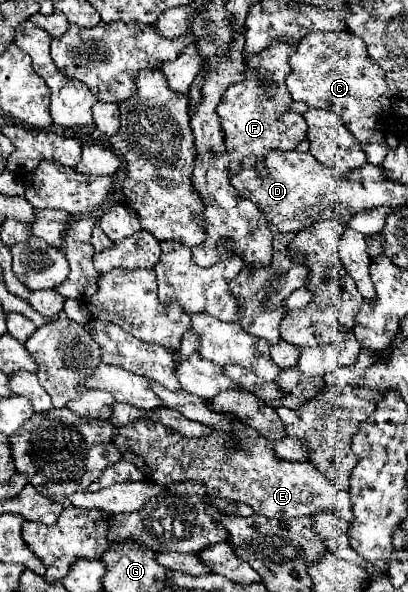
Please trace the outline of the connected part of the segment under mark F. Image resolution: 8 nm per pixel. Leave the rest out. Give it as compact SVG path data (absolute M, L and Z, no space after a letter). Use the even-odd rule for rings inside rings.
M278 42L278 46L270 46L266 54L260 54L258 58L250 58L246 68L246 82L240 82L238 86L230 86L226 94L222 96L222 102L218 104L218 114L222 118L222 130L226 134L226 148L230 150L230 170L236 174L238 164L242 158L254 156L258 160L258 166L262 166L262 158L268 150L280 148L280 150L292 150L298 146L300 140L306 138L306 120L290 112L290 92L286 90L284 76L290 72L288 58L294 54L294 46L286 46L286 42ZM258 68L262 68L262 74L266 74L268 80L274 80L276 88L264 88L258 84Z

